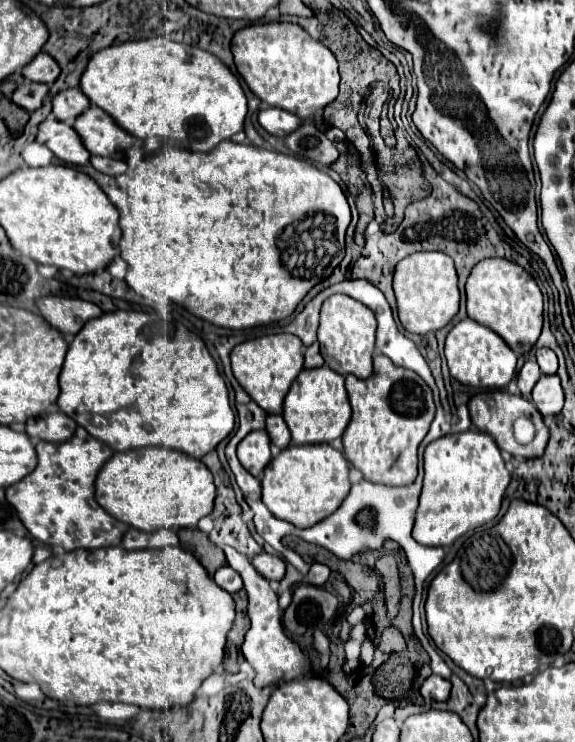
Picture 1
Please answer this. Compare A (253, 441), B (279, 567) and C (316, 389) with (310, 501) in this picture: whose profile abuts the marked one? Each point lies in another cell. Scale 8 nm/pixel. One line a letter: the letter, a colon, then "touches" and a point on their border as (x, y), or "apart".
A: touches (266, 466)
B: apart
C: touches (310, 443)

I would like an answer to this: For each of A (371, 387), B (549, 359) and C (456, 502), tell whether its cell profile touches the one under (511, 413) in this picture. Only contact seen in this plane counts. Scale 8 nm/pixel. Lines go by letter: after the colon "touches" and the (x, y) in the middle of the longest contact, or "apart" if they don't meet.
A: apart
B: apart
C: touches (490, 435)

